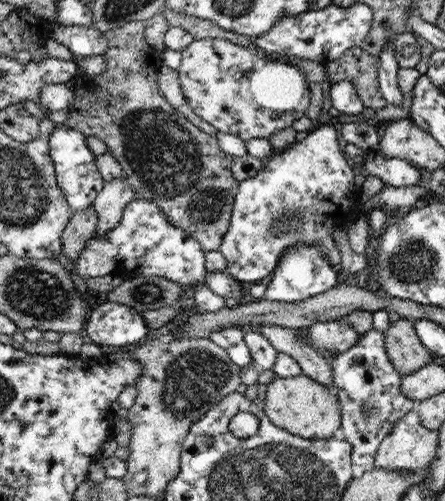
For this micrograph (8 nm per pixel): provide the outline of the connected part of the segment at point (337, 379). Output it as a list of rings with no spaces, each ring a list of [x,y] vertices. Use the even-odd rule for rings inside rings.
[[[369,330],[349,350],[339,353],[330,365],[334,384],[330,390],[338,398],[342,410],[341,430],[351,445],[352,464],[359,464],[369,471],[374,468],[373,459],[379,444],[395,423],[411,409],[417,408],[417,401],[411,401],[399,393],[401,376],[393,366],[386,351],[384,334]]]

